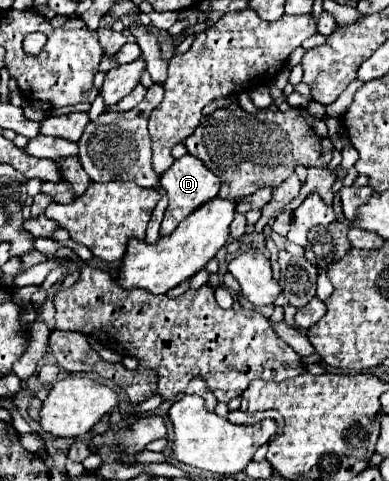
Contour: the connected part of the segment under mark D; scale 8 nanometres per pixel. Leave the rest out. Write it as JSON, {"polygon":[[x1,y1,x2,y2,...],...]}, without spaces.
{"polygon":[[186,154,178,160,174,160,174,164,162,174,160,178,162,182,162,188,166,190,168,198,170,198,170,204,166,208,166,214,164,214,164,220,162,220,162,226,160,226,160,234,162,236,168,236,176,230,176,226,186,218,190,216,190,212,194,212,196,208,200,208,202,204,210,202,214,196,218,196,218,190,220,190,220,180,218,176,214,176,198,158]]}

